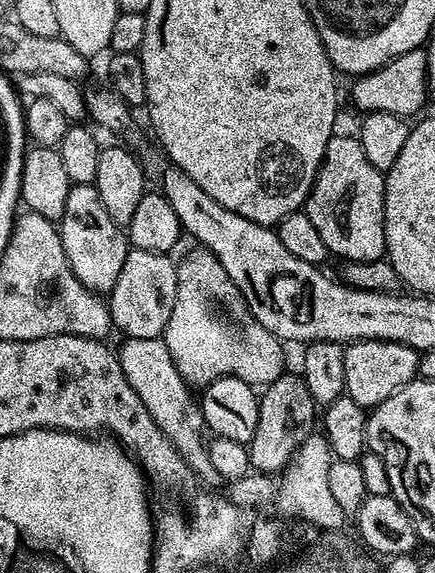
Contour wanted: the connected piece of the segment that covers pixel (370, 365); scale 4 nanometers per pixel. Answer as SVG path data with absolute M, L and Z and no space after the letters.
M352 341L344 349L344 383L346 384L344 393L350 397L357 405L361 405L363 410L369 411L374 406L384 403L388 395L396 395L400 387L404 387L418 377L419 350L401 345L395 341Z

